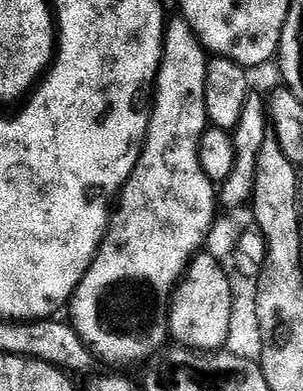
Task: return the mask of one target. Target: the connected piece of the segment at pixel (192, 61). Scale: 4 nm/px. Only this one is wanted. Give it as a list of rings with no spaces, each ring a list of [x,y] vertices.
[[[176,16],[173,22],[171,19],[164,32],[160,68],[154,79],[156,103],[153,101],[150,106],[148,134],[144,137],[140,159],[118,195],[120,207],[117,210],[115,207],[104,240],[70,303],[70,325],[86,346],[92,342],[88,349],[100,346],[100,350],[104,350],[105,363],[144,362],[163,348],[164,341],[169,341],[169,309],[164,307],[164,294],[170,294],[168,282],[182,278],[196,257],[197,249],[205,245],[217,217],[217,187],[209,179],[204,182],[207,176],[200,163],[200,138],[210,126],[206,108],[209,61],[209,55],[186,19],[182,16]]]

